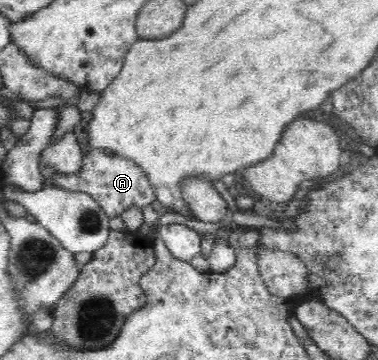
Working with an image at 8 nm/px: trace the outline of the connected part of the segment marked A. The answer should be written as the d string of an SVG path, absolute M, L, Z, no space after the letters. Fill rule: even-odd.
M89 146L83 155L83 166L79 174L55 174L53 182L68 191L86 192L94 197L108 217L120 216L129 207L143 208L157 200L156 191L148 174L128 157L110 153L107 149Z

